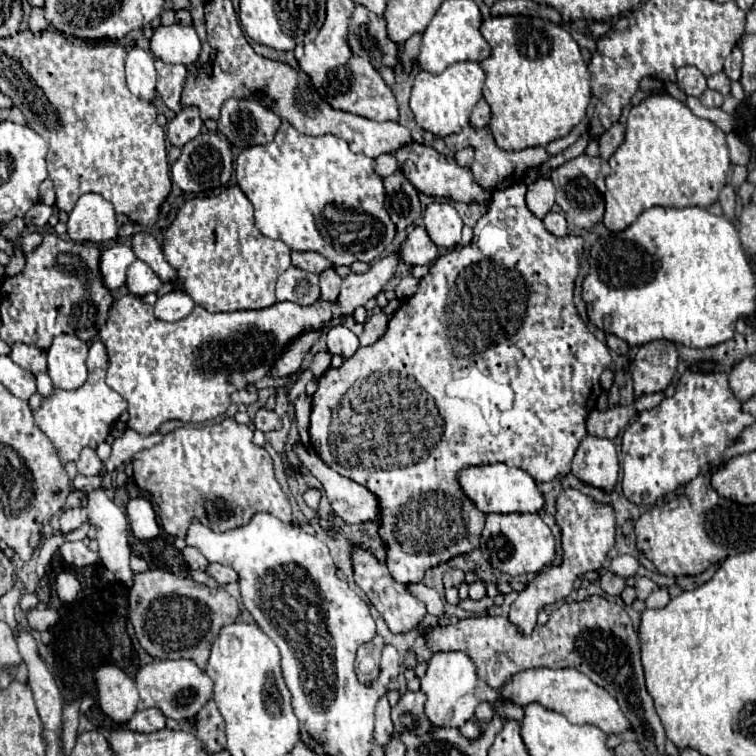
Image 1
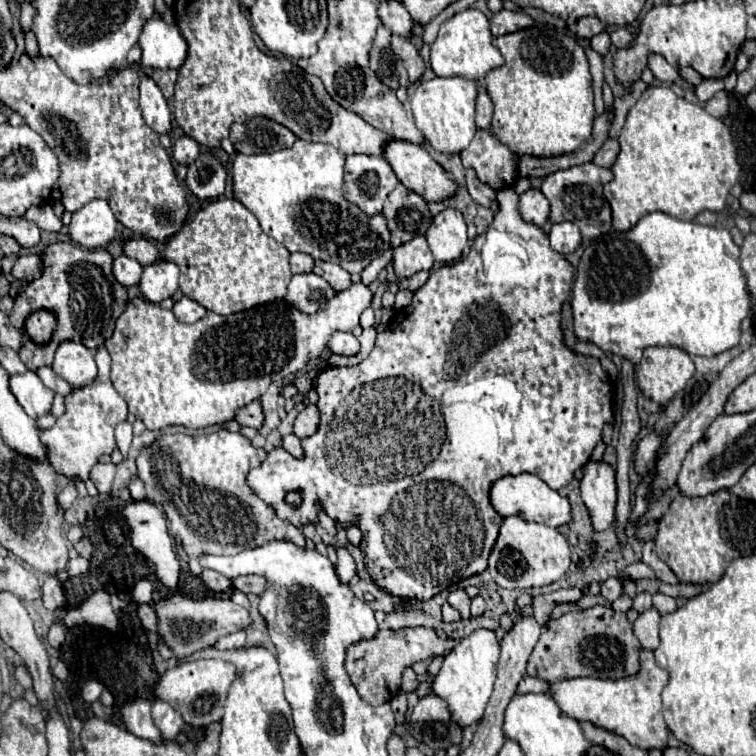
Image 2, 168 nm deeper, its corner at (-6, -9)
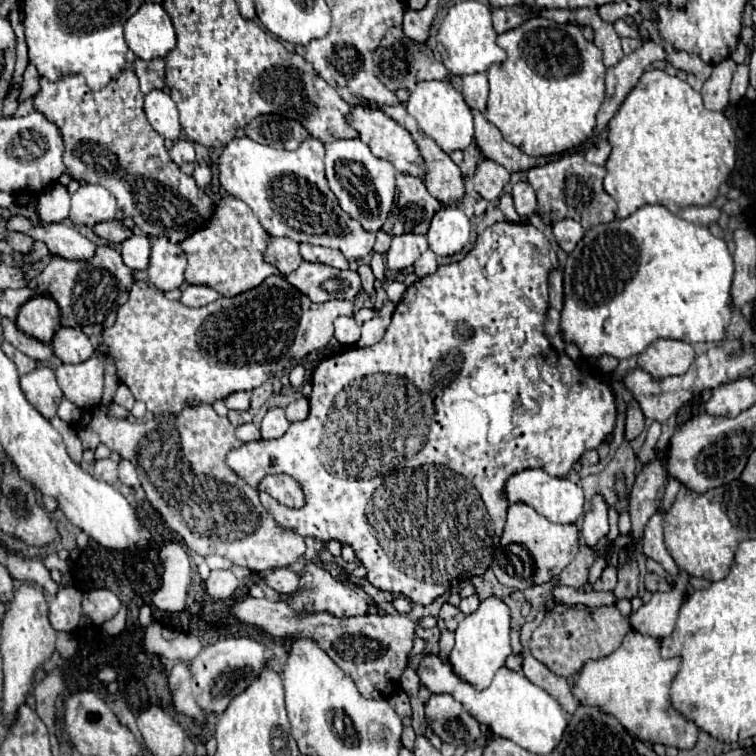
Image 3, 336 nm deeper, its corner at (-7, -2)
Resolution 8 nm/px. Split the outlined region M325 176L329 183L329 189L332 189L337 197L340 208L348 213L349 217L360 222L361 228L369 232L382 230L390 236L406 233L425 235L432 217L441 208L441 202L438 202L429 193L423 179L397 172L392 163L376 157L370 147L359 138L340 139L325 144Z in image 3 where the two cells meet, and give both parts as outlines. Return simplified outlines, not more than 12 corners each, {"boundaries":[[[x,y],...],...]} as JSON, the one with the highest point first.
{"boundaries":[[[361,139],[325,144],[325,176],[340,208],[378,232],[397,170]],[[397,172],[381,230],[425,235],[441,202],[423,179]]]}

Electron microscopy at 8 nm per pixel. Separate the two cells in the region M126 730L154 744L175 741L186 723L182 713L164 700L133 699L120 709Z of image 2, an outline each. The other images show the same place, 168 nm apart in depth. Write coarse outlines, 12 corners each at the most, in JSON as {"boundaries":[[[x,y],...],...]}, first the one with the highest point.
{"boundaries":[[[149,699],[120,709],[126,730],[154,744],[164,742]],[[153,700],[152,718],[164,741],[175,741],[186,725],[182,713]]]}

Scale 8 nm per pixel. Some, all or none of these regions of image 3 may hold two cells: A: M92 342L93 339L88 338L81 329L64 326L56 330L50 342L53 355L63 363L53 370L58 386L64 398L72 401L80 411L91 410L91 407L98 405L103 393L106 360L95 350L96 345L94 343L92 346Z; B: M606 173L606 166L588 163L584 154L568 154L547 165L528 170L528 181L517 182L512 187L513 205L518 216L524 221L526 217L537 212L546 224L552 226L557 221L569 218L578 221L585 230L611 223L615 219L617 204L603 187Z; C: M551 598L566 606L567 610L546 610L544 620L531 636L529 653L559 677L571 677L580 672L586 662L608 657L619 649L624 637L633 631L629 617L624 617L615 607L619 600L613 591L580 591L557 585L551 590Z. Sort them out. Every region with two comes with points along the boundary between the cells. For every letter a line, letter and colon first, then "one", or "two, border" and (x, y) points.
A: two, border (96, 351), (86, 360), (63, 364)
B: two, border (526, 182), (535, 192), (537, 211)
C: two, border (614, 605), (577, 605), (567, 607)

